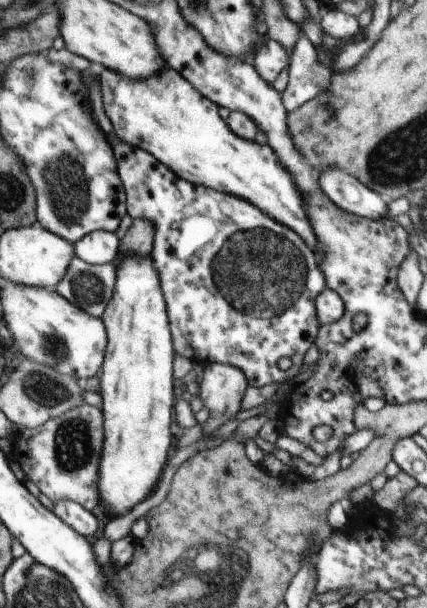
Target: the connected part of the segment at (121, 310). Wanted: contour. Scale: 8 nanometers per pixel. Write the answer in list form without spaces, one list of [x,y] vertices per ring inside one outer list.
[[[137,254],[131,258],[125,258],[119,266],[115,267],[115,279],[113,296],[101,316],[104,326],[107,328],[108,344],[107,352],[104,356],[103,370],[101,370],[101,398],[103,398],[103,410],[105,410],[105,458],[101,458],[101,504],[108,508],[108,518],[119,518],[125,516],[127,512],[131,512],[139,502],[143,502],[157,488],[159,480],[168,462],[169,449],[172,446],[171,439],[171,422],[173,422],[173,406],[176,403],[179,395],[179,390],[173,386],[173,361],[175,360],[175,350],[172,345],[172,334],[168,321],[167,307],[163,291],[161,290],[161,282],[159,282],[159,274],[151,262],[150,256],[139,258]]]

